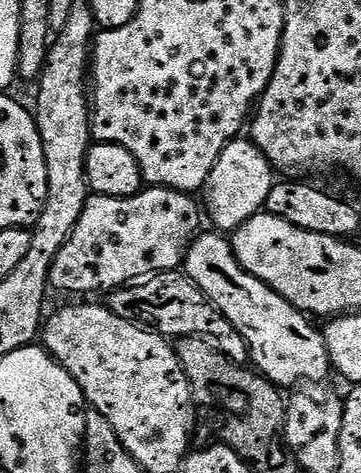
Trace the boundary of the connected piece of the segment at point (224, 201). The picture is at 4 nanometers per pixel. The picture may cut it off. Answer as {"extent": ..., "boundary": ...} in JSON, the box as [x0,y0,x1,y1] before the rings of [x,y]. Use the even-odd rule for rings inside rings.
{"extent":[201,138,277,234],"boundary":[[[236,138],[221,150],[221,158],[213,166],[205,187],[201,192],[201,204],[206,219],[212,220],[220,233],[230,234],[240,228],[246,220],[264,211],[269,190],[276,183],[277,176],[262,150],[250,139]]]}

